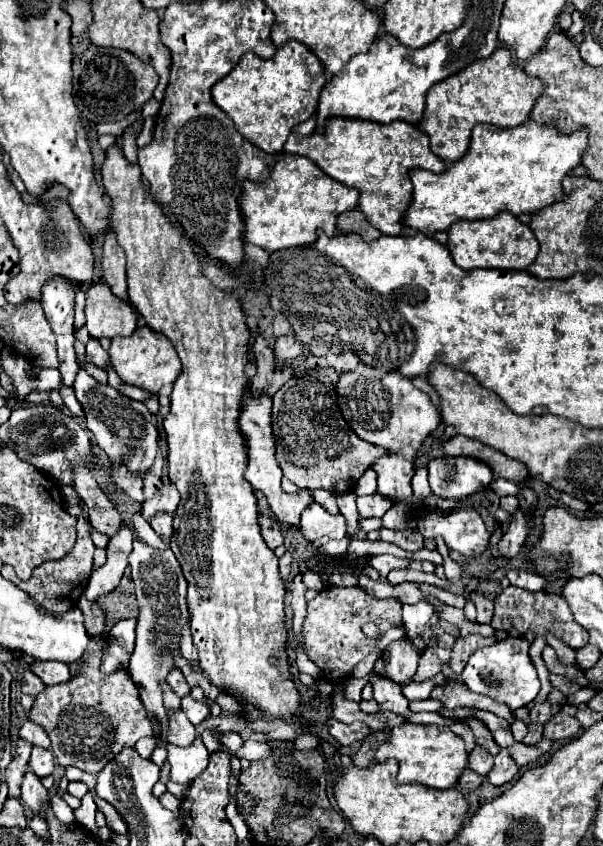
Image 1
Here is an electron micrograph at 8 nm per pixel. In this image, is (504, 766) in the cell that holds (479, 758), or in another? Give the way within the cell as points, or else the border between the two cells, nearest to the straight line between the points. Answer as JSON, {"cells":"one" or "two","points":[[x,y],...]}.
{"cells":"two","points":[[487,777],[487,774],[489,774],[491,768],[493,768],[494,766],[494,757]]}

